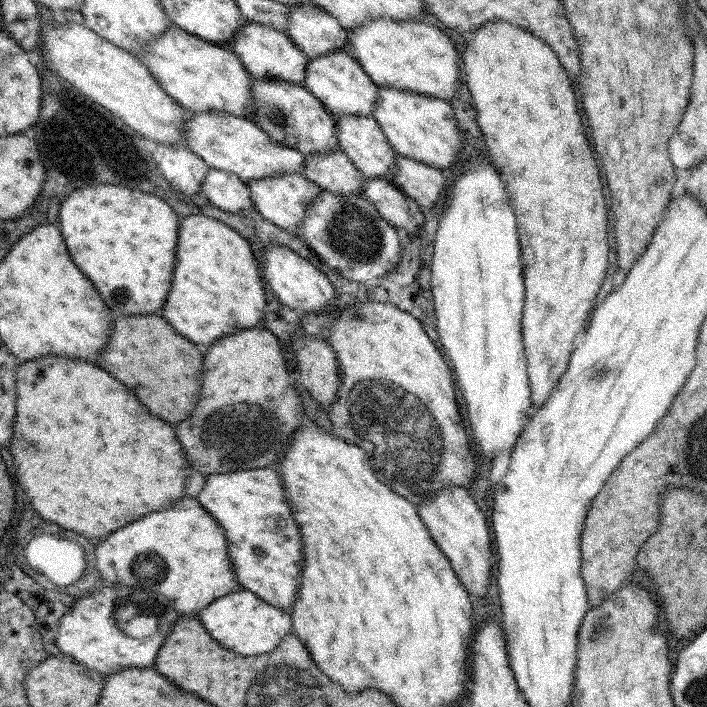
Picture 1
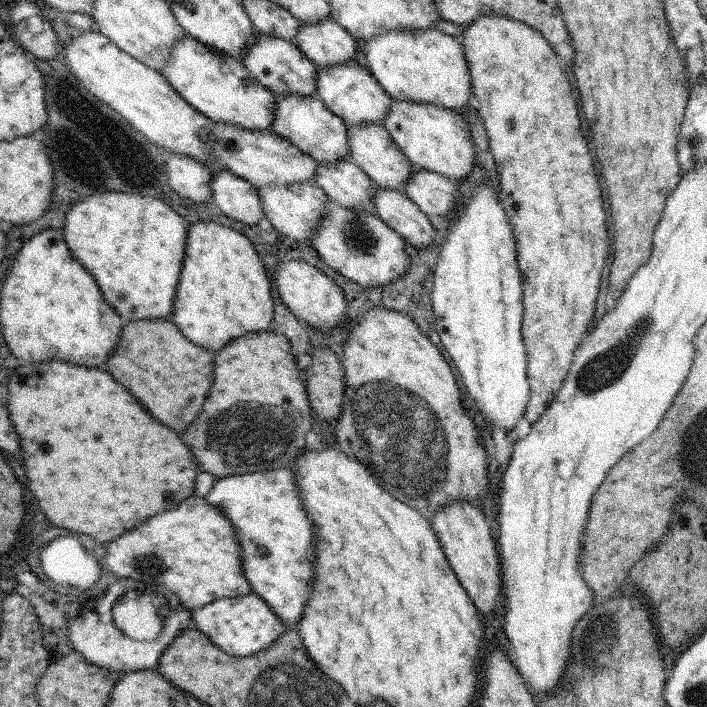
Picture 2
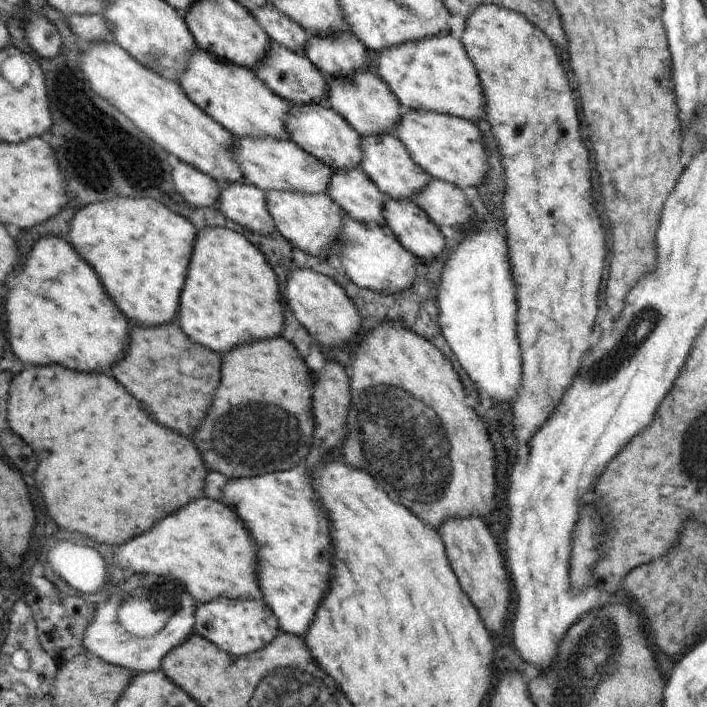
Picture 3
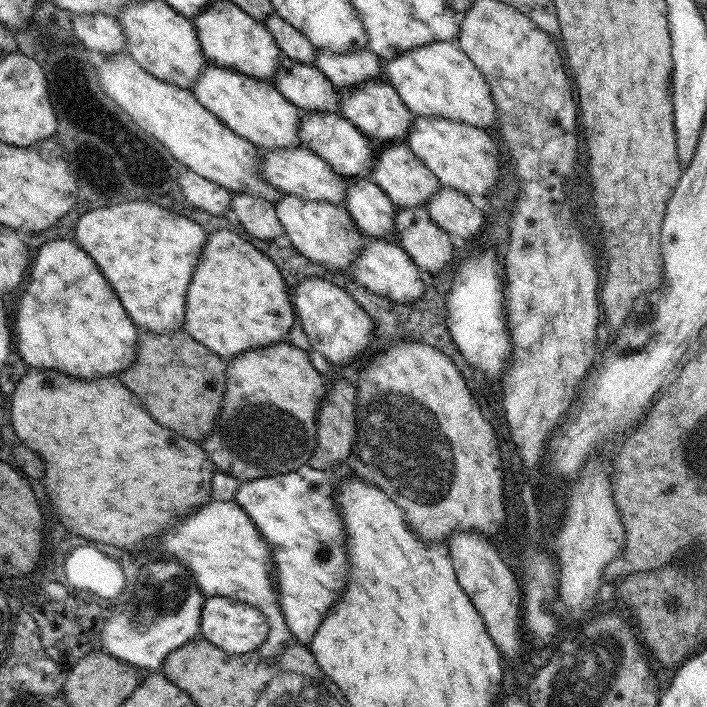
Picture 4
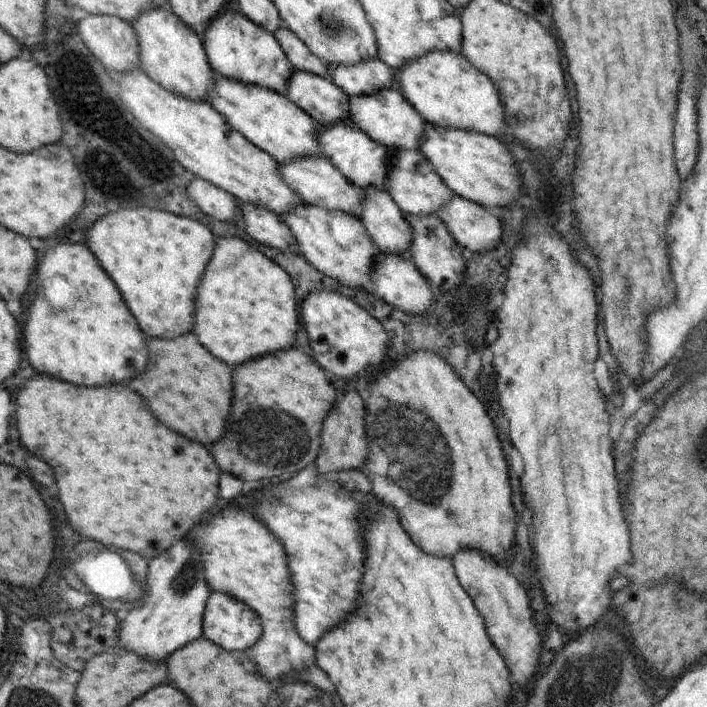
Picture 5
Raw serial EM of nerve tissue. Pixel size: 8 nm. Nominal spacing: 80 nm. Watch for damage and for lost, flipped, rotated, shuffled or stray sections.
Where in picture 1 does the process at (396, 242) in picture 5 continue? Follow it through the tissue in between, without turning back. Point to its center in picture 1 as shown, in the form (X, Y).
(334, 173)

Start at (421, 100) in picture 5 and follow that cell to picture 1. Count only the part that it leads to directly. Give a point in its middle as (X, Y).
(407, 56)

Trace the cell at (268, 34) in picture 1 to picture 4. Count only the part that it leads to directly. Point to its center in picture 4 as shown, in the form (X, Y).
(303, 84)

